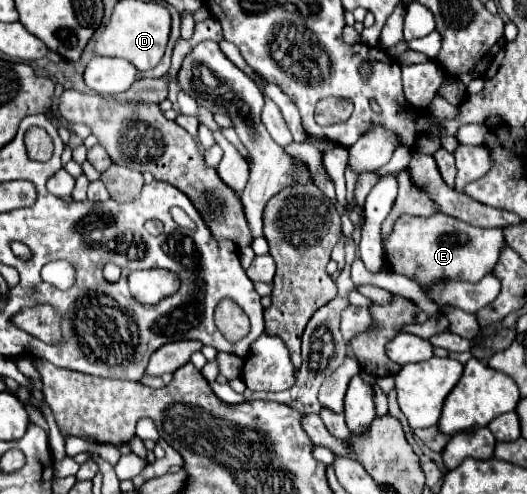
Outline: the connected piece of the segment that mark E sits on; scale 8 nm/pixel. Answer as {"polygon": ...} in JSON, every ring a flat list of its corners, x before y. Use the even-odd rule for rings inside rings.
{"polygon":[[443,213,431,217,401,215,385,243,385,257,395,273,425,285,437,281,439,277,477,283,481,277,493,271,503,247,505,239,501,229,473,227]]}

